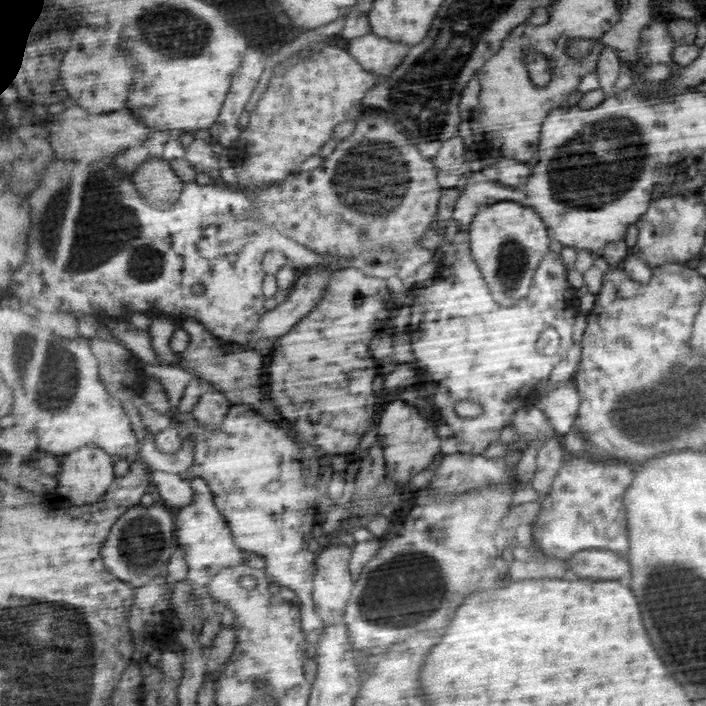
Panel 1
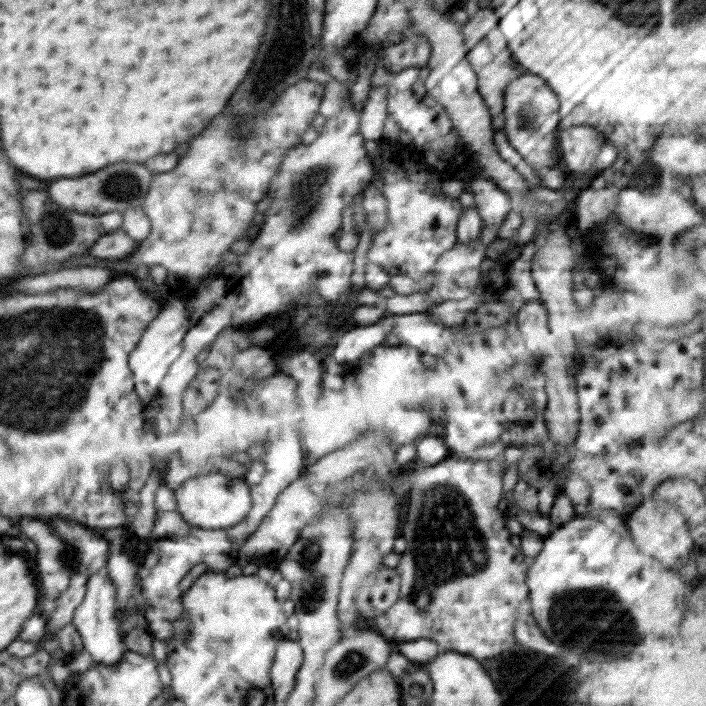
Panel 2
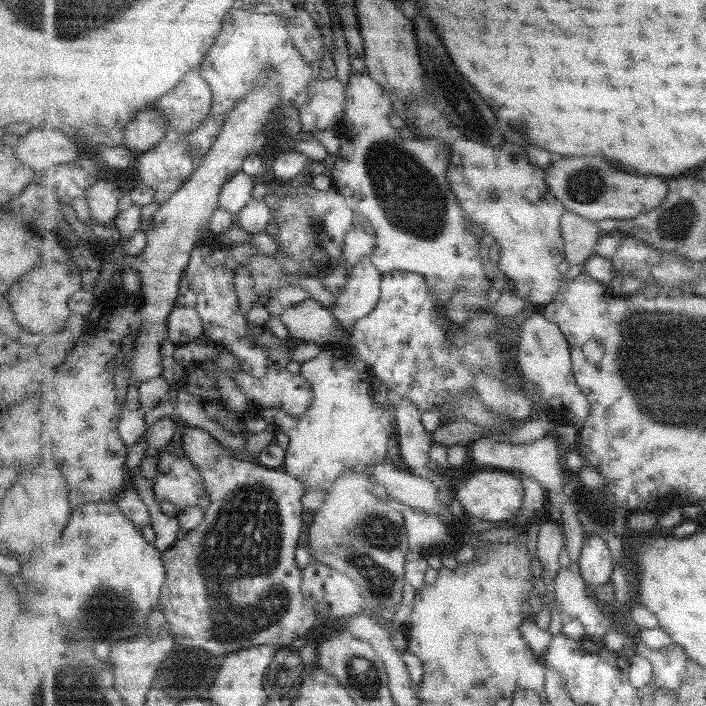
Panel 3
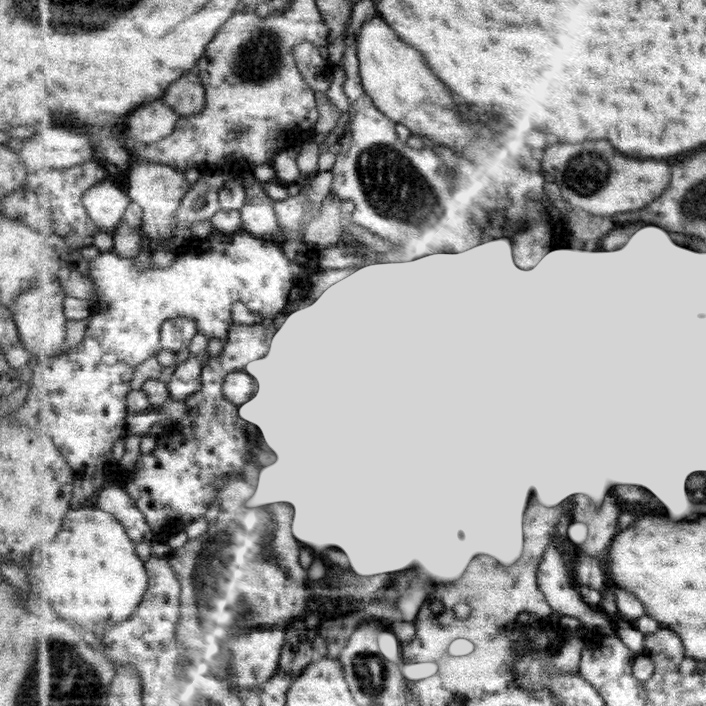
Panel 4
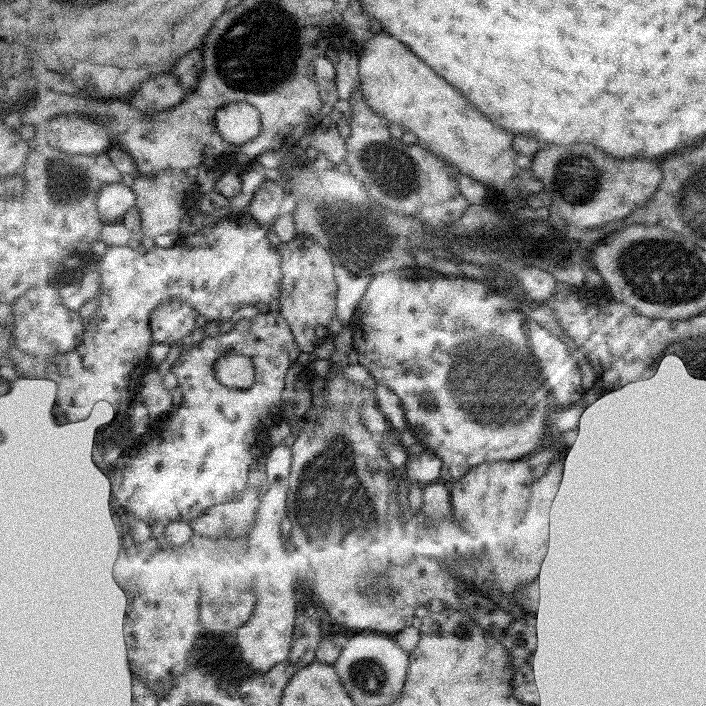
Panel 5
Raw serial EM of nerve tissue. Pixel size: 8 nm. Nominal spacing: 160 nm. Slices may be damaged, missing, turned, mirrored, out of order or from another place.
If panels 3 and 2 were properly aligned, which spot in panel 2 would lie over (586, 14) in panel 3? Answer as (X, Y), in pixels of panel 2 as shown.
(128, 11)

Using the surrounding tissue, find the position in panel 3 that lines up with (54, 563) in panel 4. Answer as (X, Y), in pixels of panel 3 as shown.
(59, 554)

